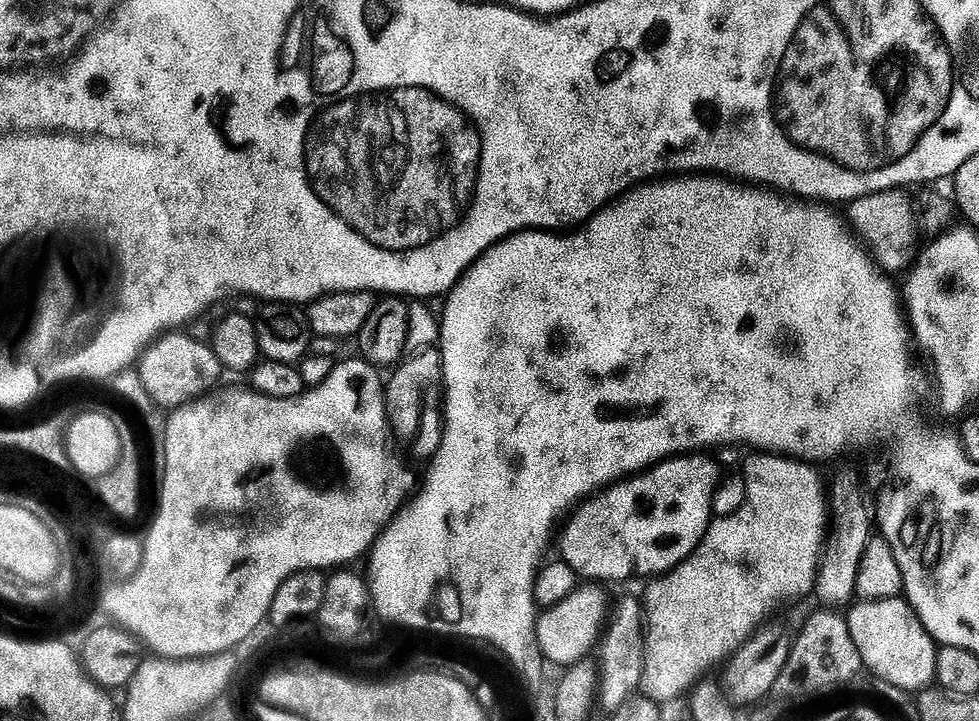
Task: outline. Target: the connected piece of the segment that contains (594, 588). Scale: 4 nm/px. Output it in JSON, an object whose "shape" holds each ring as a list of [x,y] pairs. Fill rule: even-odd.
{"shape":[[[588,582],[577,587],[576,591],[570,594],[558,606],[543,609],[539,613],[536,622],[536,635],[540,643],[541,650],[549,665],[560,664],[567,666],[576,664],[585,659],[588,652],[601,643],[602,633],[610,620],[610,604],[608,608],[608,596],[603,592],[601,585],[596,582]]]}

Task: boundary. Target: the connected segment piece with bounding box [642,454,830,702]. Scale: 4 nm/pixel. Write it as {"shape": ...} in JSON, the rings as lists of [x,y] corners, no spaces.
{"shape":[[[752,454],[752,457],[749,458],[748,461],[744,464],[744,469],[742,469],[743,475],[748,479],[748,501],[742,506],[742,510],[738,510],[732,516],[722,516],[716,519],[713,519],[712,525],[708,528],[707,535],[704,536],[704,541],[700,543],[700,547],[697,551],[693,552],[691,556],[688,557],[687,560],[682,561],[677,568],[672,569],[671,572],[653,579],[651,581],[652,584],[648,588],[648,593],[645,596],[642,596],[643,603],[646,605],[646,655],[644,657],[644,682],[642,685],[642,692],[643,695],[647,696],[650,700],[655,700],[657,702],[665,702],[664,700],[676,700],[679,696],[687,697],[689,693],[691,693],[692,689],[696,687],[697,684],[701,683],[705,679],[704,676],[707,674],[711,668],[716,668],[719,666],[720,663],[727,661],[729,657],[733,655],[739,649],[741,644],[745,644],[746,641],[752,637],[753,634],[760,631],[761,628],[764,627],[766,621],[769,619],[768,616],[771,614],[772,611],[775,610],[779,604],[784,604],[787,600],[792,599],[794,596],[798,595],[806,595],[808,592],[811,593],[813,588],[816,584],[816,577],[819,573],[820,566],[822,563],[822,549],[825,547],[826,544],[826,537],[830,531],[830,496],[829,493],[826,491],[826,484],[824,488],[824,480],[825,477],[821,475],[821,473],[814,471],[812,468],[811,463],[805,462],[803,459],[800,458],[793,458],[791,455],[785,454]]]}

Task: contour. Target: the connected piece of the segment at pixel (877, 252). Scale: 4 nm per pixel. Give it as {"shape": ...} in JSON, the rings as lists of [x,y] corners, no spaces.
{"shape":[[[904,190],[875,192],[851,201],[846,208],[852,231],[870,249],[872,259],[889,274],[911,268],[918,255],[916,210],[913,197],[906,193]]]}

